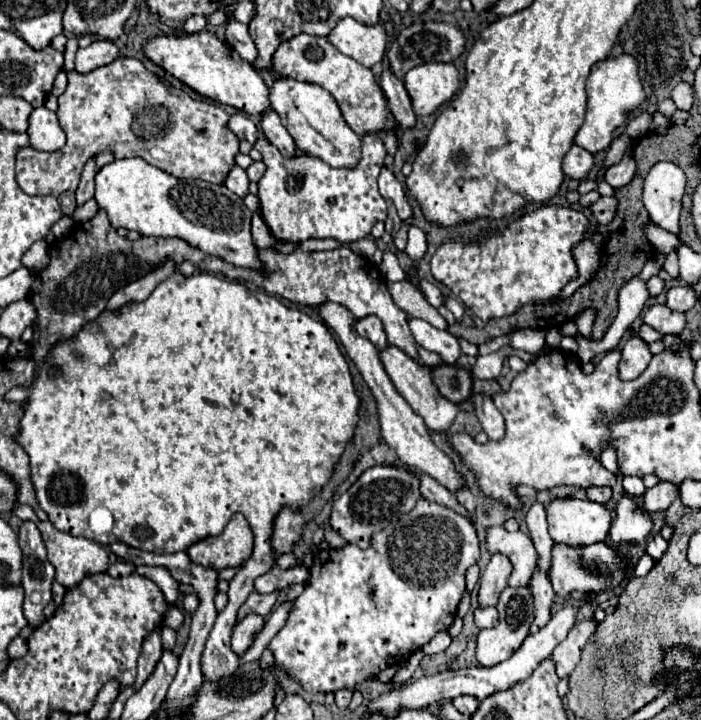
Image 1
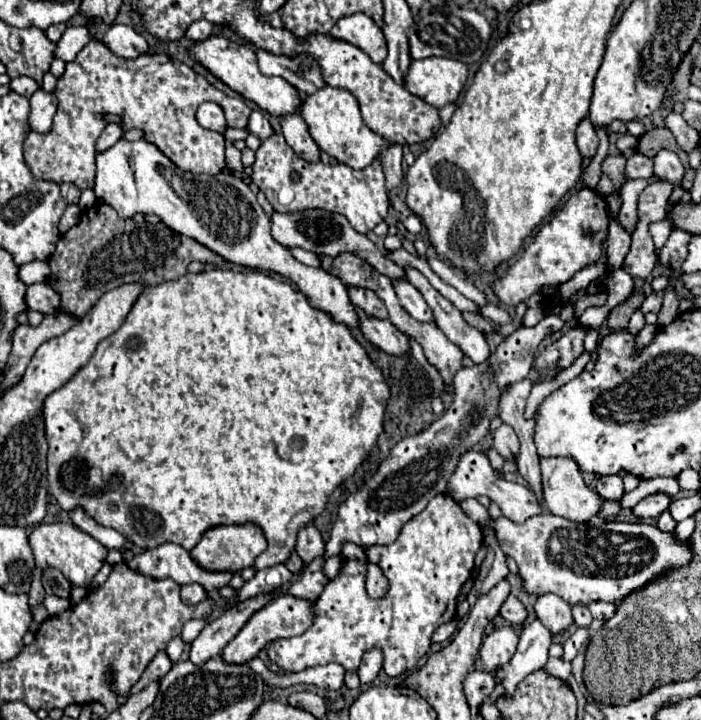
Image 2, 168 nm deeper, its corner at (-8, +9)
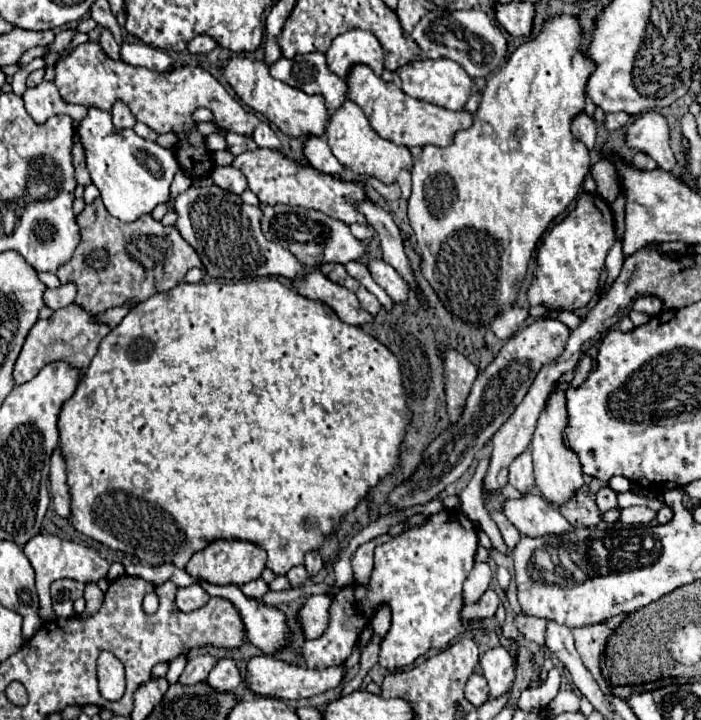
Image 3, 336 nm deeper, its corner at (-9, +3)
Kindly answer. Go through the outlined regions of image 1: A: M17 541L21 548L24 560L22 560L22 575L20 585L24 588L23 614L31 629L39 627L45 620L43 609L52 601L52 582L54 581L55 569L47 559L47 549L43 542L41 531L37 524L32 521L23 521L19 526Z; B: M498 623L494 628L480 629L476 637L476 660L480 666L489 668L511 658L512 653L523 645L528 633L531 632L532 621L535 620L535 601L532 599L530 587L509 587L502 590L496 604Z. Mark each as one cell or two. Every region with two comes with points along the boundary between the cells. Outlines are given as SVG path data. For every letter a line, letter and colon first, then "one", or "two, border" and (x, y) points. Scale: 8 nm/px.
A: one
B: one

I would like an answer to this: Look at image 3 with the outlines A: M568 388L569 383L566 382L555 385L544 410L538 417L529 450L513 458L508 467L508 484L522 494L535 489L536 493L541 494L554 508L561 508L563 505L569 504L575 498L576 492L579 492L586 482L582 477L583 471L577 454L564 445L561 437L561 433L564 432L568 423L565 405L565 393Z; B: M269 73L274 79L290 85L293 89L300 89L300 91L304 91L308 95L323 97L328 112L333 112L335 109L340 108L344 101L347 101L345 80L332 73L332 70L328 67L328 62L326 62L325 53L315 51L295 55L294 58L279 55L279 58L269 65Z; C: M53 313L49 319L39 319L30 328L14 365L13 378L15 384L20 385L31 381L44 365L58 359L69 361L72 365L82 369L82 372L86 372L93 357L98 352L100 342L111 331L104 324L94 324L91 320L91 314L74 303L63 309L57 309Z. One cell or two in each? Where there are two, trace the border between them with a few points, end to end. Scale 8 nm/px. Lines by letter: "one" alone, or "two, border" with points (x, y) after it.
A: two, border (529, 449), (532, 460), (534, 488)
B: one
C: one

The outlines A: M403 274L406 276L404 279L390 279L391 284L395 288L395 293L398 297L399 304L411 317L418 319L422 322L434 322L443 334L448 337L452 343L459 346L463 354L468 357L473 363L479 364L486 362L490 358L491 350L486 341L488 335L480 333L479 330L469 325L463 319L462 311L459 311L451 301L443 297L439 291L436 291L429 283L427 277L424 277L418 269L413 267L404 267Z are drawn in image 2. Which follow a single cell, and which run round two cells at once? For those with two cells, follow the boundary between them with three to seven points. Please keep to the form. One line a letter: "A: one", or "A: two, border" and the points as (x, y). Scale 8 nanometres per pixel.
A: two, border (405, 280), (423, 297), (433, 315), (434, 321)

